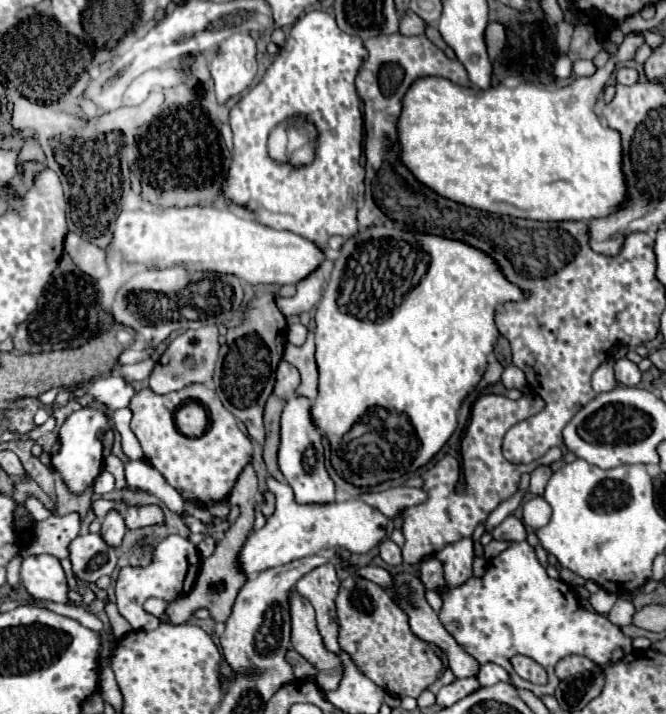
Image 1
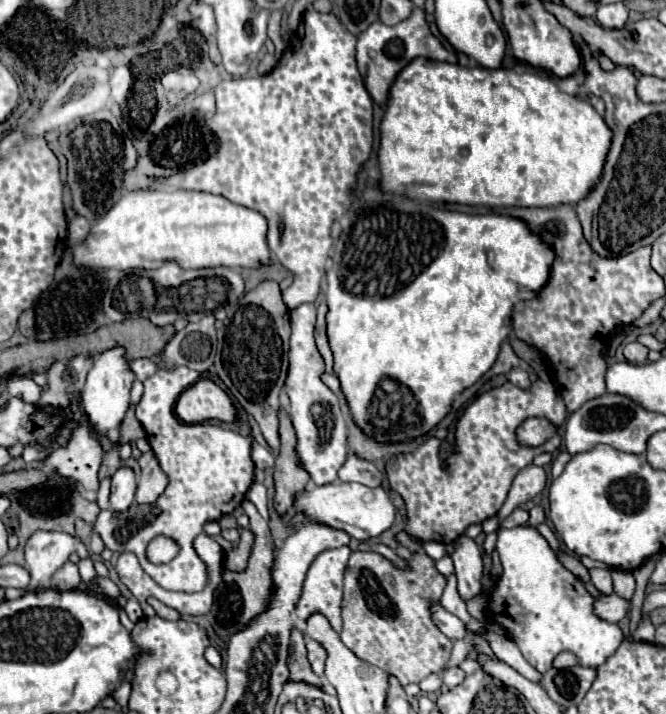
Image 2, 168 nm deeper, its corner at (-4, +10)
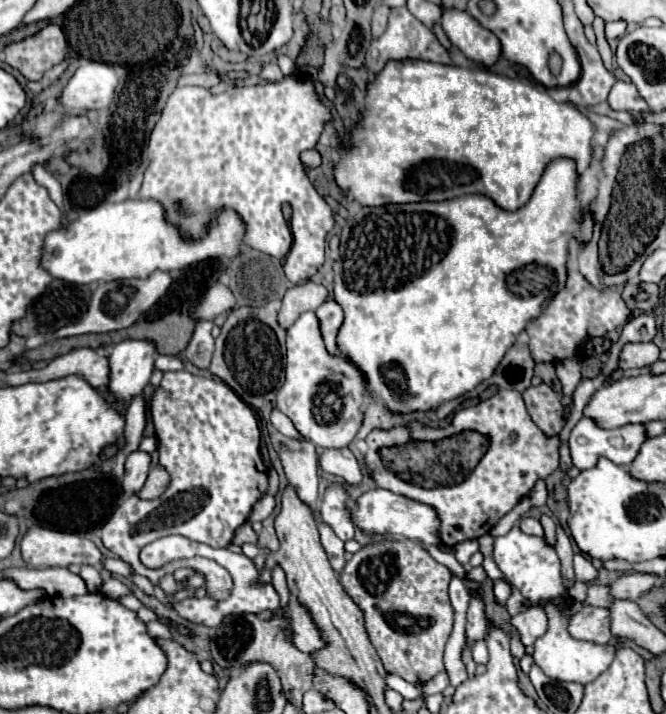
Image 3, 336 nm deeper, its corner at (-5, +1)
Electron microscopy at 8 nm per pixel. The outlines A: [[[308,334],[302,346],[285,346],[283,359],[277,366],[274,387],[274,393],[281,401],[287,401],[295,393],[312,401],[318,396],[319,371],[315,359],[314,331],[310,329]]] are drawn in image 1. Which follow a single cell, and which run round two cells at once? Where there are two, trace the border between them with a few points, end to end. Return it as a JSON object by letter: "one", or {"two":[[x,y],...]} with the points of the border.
{"A":{"two":[[281,359],[288,361],[298,370],[300,383],[295,390],[296,392]]}}

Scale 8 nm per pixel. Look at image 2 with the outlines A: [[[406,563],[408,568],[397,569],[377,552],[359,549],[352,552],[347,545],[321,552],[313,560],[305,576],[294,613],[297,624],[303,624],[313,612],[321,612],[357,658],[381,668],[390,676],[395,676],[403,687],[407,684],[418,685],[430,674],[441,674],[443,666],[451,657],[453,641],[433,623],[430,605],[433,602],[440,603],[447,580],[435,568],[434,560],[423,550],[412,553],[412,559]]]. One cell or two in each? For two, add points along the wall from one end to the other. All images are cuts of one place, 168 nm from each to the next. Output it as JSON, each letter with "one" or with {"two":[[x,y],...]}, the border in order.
{"A":{"two":[[352,552],[348,557],[343,572],[340,633]]}}

